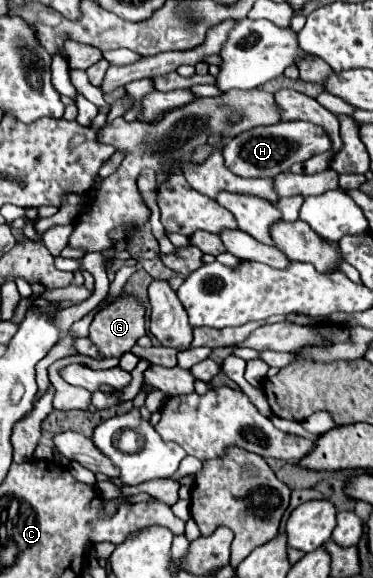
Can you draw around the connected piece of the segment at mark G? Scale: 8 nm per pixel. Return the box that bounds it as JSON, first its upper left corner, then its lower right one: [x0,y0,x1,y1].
[89,298,145,358]

